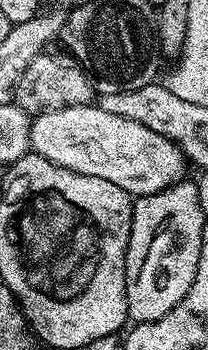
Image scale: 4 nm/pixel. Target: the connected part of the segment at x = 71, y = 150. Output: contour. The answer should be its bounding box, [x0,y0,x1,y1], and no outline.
[30,103,186,198]

